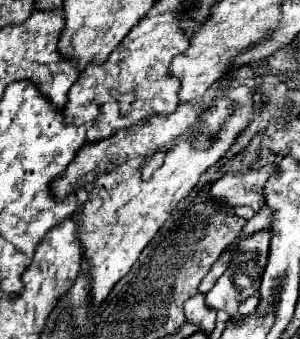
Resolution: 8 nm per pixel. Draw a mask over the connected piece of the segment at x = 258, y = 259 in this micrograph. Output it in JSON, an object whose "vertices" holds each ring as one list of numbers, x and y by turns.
{"vertices":[[262,229,258,233,254,233,252,237,240,241,238,251,234,251,224,275,216,281,216,285,206,293,206,303,210,309,214,311,224,311,230,317,238,315,238,307,252,295,258,293,260,283,262,283,262,275,264,275,264,267,266,267,266,257,268,255,268,229]]}

